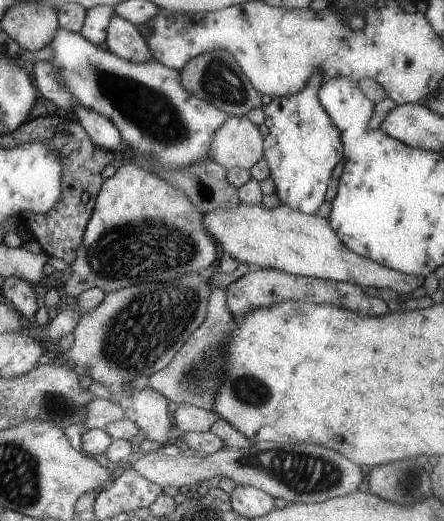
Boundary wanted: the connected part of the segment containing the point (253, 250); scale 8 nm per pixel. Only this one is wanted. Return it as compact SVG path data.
M240 204L229 210L218 206L205 212L203 226L221 249L240 263L274 268L299 276L348 282L360 287L388 287L402 295L414 291L425 282L424 276L403 274L370 258L362 257L342 243L326 218L303 214L284 204L274 209L265 208L262 204Z

